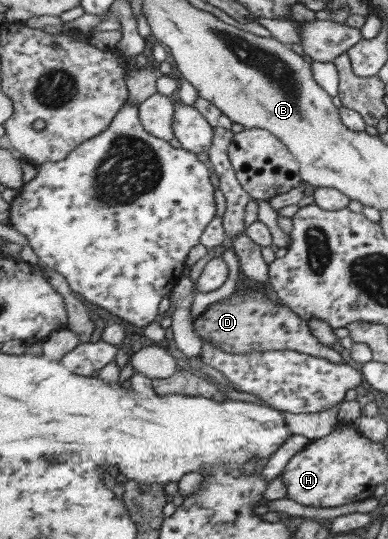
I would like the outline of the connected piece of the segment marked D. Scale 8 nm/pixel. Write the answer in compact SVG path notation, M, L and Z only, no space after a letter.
M249 287L243 289L241 293L233 291L226 299L218 301L206 307L204 312L194 318L194 330L202 340L209 339L216 344L216 347L226 350L233 354L251 354L255 351L272 351L272 350L297 350L297 352L304 352L311 356L321 357L323 359L331 360L337 364L344 364L346 360L333 347L325 346L313 333L311 325L305 321L305 318L299 317L297 313L289 309L289 306L281 302L273 304L271 300L265 295L263 290L256 287Z

